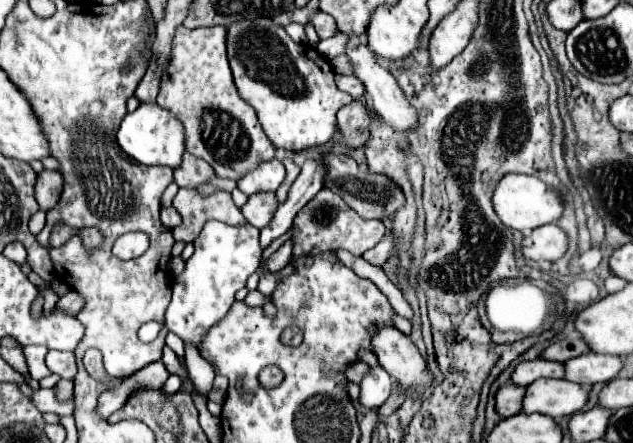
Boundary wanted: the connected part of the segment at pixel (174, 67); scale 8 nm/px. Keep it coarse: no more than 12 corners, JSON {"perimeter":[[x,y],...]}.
{"perimeter":[[177,26],[157,104],[239,180],[275,146],[239,96],[225,26]]}

